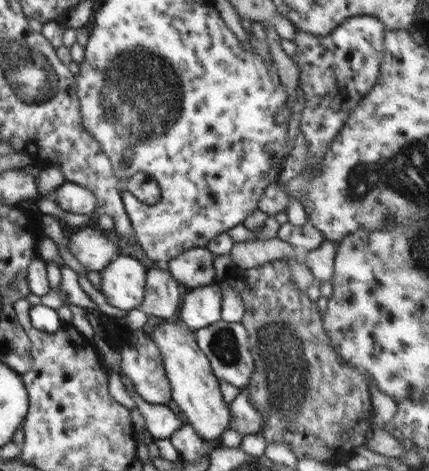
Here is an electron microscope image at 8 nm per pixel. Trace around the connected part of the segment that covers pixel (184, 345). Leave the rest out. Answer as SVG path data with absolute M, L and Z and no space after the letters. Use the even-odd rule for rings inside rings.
M179 322L158 324L150 334L164 357L166 375L171 385L172 401L181 409L189 426L207 445L220 442L232 421L227 403L223 400L219 380L213 374L208 357L196 344L194 333Z

